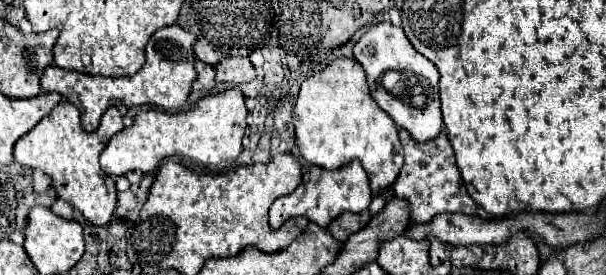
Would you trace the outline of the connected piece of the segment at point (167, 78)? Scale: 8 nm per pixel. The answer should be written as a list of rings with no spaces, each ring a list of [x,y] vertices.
[[[167,26],[163,30],[157,30],[147,48],[145,48],[145,66],[133,74],[123,78],[101,78],[101,76],[89,76],[79,72],[65,72],[57,66],[47,66],[41,76],[43,92],[59,92],[65,96],[71,104],[75,104],[81,112],[81,124],[85,132],[93,132],[99,126],[101,114],[111,106],[141,106],[151,104],[165,110],[181,108],[187,102],[187,96],[191,92],[191,84],[195,80],[195,36],[191,32],[185,32],[181,26]]]

